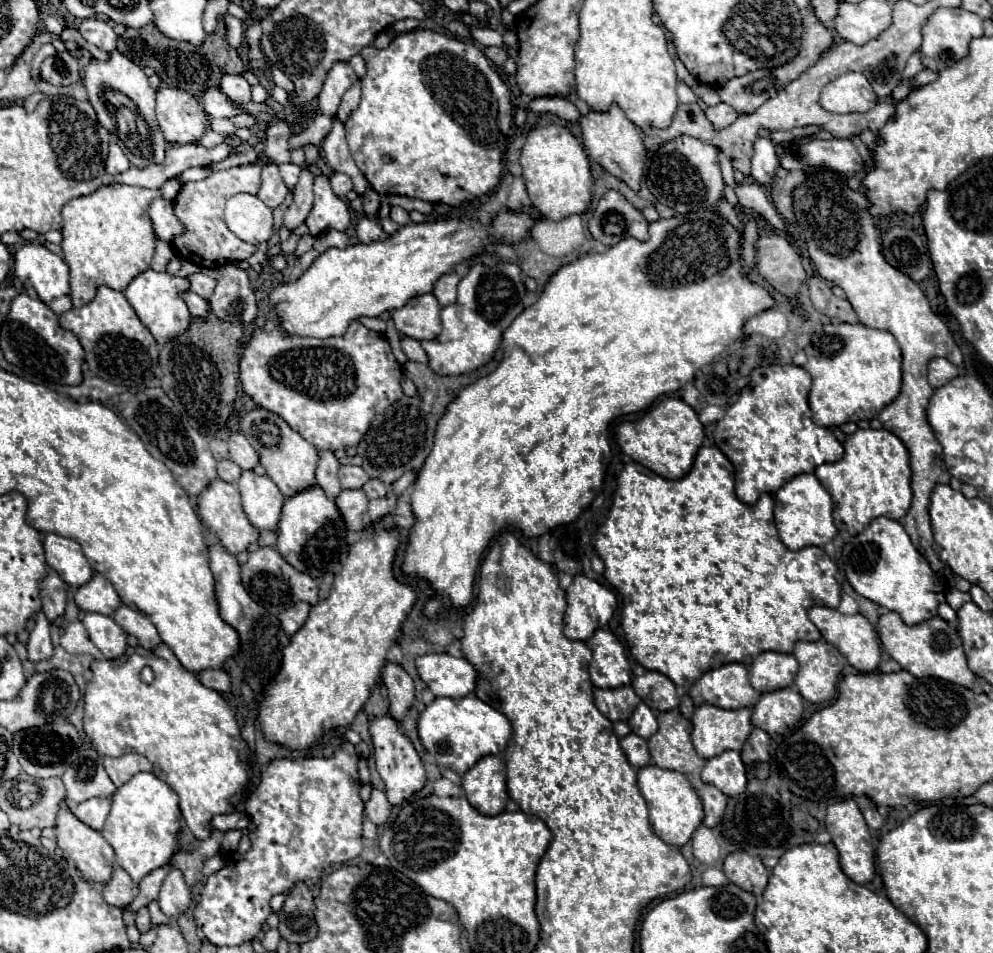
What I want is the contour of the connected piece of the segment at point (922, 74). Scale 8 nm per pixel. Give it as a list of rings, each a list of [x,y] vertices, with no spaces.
[[[928,69],[920,71],[911,81],[912,87],[921,87],[936,80],[938,74]]]

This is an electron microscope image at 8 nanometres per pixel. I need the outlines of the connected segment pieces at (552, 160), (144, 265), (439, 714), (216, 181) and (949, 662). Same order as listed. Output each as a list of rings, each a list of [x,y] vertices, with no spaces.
[[[558,124],[530,128],[522,146],[520,166],[530,202],[536,206],[544,220],[562,220],[570,214],[586,212],[592,198],[590,164],[582,144],[568,128]]]
[[[104,184],[94,194],[72,198],[62,208],[62,250],[70,266],[70,298],[76,308],[88,304],[98,286],[122,292],[138,274],[152,266],[158,238],[148,216],[148,206],[156,196],[162,196],[162,192],[124,184]]]
[[[476,696],[436,698],[420,712],[416,720],[416,730],[420,742],[436,760],[436,764],[440,768],[450,768],[458,774],[468,772],[482,756],[504,752],[508,740],[512,738],[512,726],[508,718],[478,700]]]
[[[244,164],[228,170],[216,170],[206,180],[200,180],[200,182],[186,182],[174,200],[174,212],[180,218],[180,222],[186,226],[186,234],[178,236],[172,242],[172,250],[184,260],[190,260],[192,256],[190,262],[206,268],[218,268],[234,260],[246,260],[250,254],[254,254],[254,246],[248,242],[242,242],[226,226],[224,204],[228,202],[228,198],[240,192],[258,194],[260,172],[262,168],[258,164]]]
[[[886,612],[878,620],[878,636],[884,644],[884,650],[912,676],[942,678],[942,680],[960,684],[964,688],[972,688],[974,672],[966,666],[966,654],[962,650],[962,640],[958,632],[948,626],[946,620],[936,616],[922,624],[908,626],[902,622],[902,618],[896,612]]]

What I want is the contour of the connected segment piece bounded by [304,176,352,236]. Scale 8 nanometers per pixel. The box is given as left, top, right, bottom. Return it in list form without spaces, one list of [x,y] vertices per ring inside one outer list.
[[[316,176],[314,180],[314,206],[304,220],[308,226],[308,232],[312,236],[318,236],[326,230],[340,230],[344,232],[350,226],[352,214],[348,204],[344,204],[342,198],[338,198],[332,188],[330,180],[326,176]]]

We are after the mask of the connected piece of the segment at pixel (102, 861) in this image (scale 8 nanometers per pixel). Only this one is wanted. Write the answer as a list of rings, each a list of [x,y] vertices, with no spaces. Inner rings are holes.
[[[62,802],[62,808],[60,808],[58,820],[56,820],[56,840],[58,840],[58,846],[62,848],[64,856],[76,864],[76,868],[82,872],[82,876],[88,882],[100,882],[100,884],[108,882],[108,878],[112,876],[112,868],[114,868],[114,850],[102,838],[100,832],[92,830],[90,826],[86,826],[72,814],[68,802]]]

